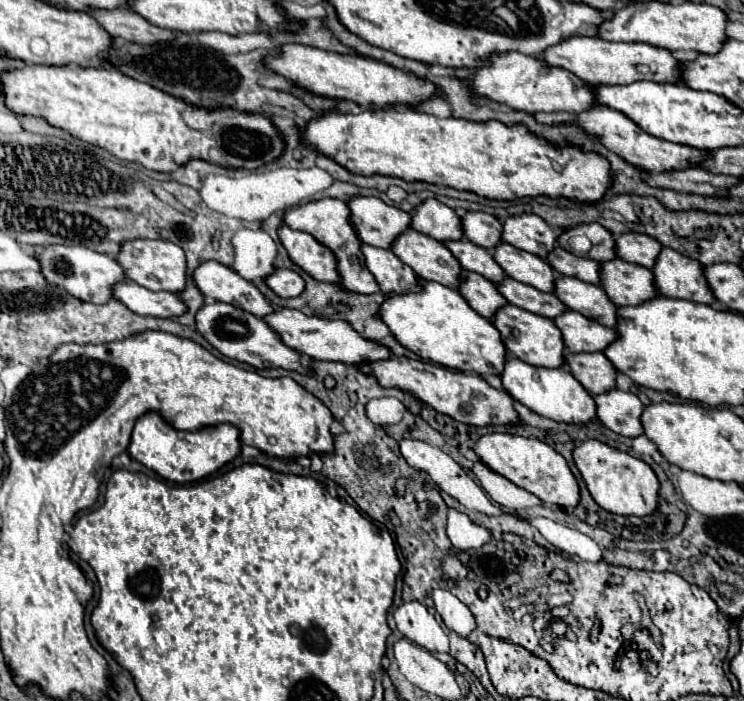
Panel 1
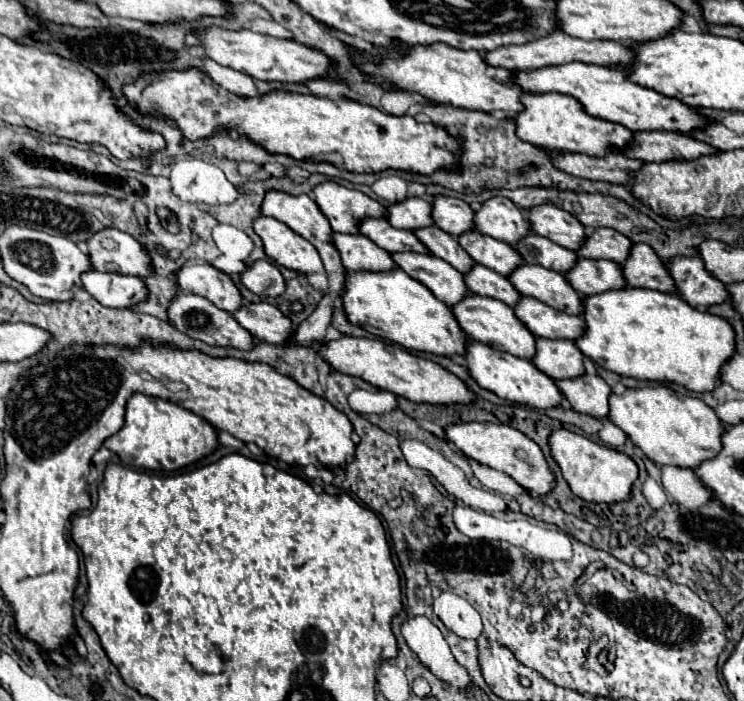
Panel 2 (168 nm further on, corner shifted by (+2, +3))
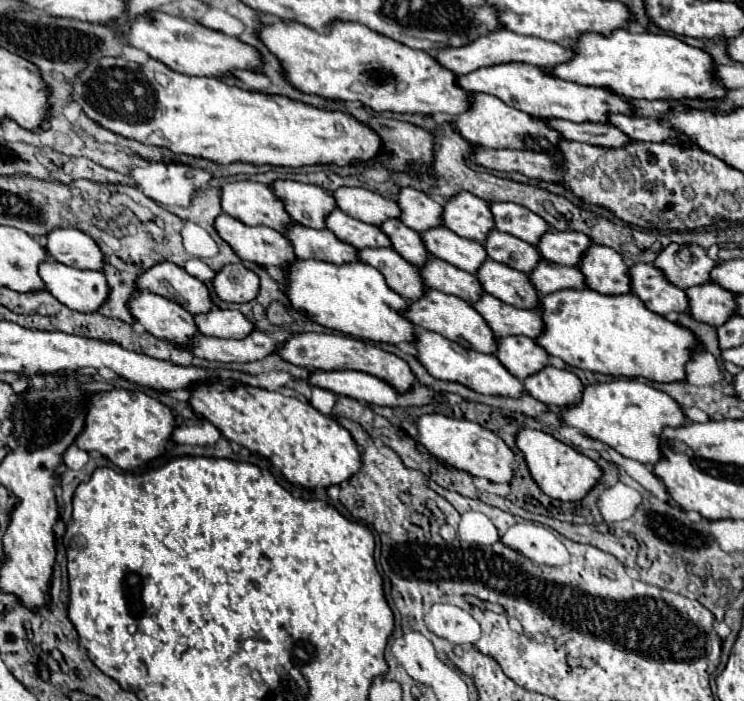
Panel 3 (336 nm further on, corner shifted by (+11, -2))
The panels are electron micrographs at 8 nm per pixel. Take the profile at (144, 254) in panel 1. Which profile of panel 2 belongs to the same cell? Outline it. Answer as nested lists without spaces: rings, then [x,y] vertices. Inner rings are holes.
[[[117,228],[95,232],[85,244],[89,262],[99,272],[117,272],[127,276],[153,274],[147,250],[133,236]]]

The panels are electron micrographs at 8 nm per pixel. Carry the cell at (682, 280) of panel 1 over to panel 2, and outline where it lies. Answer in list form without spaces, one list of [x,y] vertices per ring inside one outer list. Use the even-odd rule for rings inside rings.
[[[633,244],[629,260],[621,264],[625,284],[631,288],[651,288],[659,292],[675,292],[675,282],[669,276],[663,260],[647,244]]]

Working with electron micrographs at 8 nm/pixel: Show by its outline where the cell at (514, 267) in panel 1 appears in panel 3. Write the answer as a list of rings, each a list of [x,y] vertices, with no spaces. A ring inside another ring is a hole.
[[[446,227],[430,229],[428,233],[422,235],[422,239],[426,249],[434,257],[440,257],[442,261],[448,261],[468,273],[478,273],[484,261],[488,259],[486,247],[482,243],[458,237]]]

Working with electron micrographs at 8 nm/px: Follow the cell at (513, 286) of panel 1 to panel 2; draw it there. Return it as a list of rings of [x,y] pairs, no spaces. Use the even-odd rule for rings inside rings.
[[[473,264],[473,268],[463,274],[463,278],[465,278],[467,288],[473,294],[495,298],[509,306],[515,306],[517,300],[521,298],[521,294],[513,288],[513,284],[509,284],[509,280],[505,276],[489,270],[481,264]]]

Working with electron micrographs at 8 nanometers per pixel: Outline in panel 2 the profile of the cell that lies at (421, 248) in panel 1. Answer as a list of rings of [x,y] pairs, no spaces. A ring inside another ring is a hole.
[[[365,218],[359,222],[357,230],[387,252],[413,250],[413,252],[427,254],[427,248],[415,238],[415,234],[411,230],[393,228],[385,218]]]

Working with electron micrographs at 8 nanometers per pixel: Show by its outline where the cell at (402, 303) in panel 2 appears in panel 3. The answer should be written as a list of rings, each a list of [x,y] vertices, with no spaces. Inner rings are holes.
[[[296,259],[288,273],[286,293],[294,309],[306,313],[312,321],[374,343],[414,343],[416,331],[412,321],[404,317],[408,301],[388,287],[384,275],[364,263],[334,265],[316,259]]]

